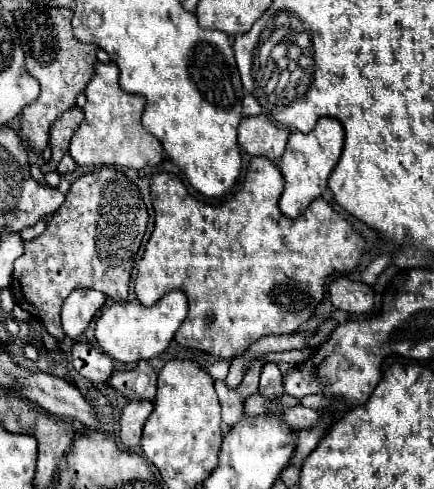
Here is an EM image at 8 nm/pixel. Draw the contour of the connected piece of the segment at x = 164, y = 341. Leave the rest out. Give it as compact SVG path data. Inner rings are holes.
M169 291L153 307L145 307L139 303L115 303L107 307L95 321L95 339L111 359L121 363L137 363L141 359L161 355L185 317L187 297L183 291Z

